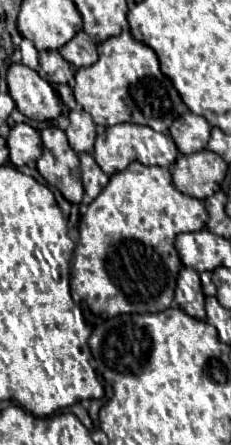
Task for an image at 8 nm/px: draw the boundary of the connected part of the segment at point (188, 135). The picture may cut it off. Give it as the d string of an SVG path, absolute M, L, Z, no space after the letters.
M185 112L181 114L181 118L173 120L173 126L169 128L169 132L183 154L193 154L207 148L211 126L203 116Z

